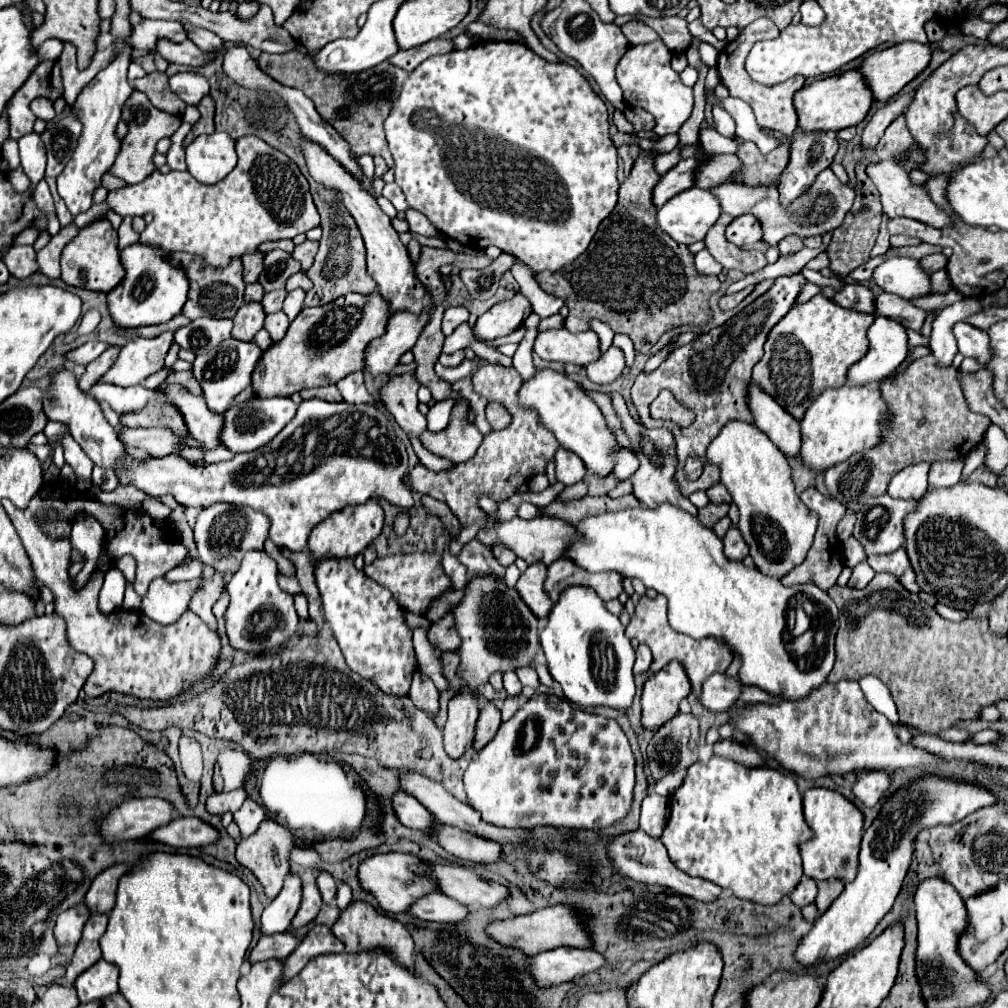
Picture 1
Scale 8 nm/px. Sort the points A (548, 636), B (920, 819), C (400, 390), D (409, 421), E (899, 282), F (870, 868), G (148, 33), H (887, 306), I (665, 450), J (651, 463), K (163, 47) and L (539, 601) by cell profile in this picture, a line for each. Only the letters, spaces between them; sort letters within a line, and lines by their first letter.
A
B F
C D
E
G
H
I J
K
L

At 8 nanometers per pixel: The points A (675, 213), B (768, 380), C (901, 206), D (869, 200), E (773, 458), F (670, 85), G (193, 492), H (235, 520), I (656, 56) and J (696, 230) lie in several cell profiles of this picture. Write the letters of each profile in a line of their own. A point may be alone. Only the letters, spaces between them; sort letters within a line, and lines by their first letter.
A J
B
C
D
E
F I
G
H

